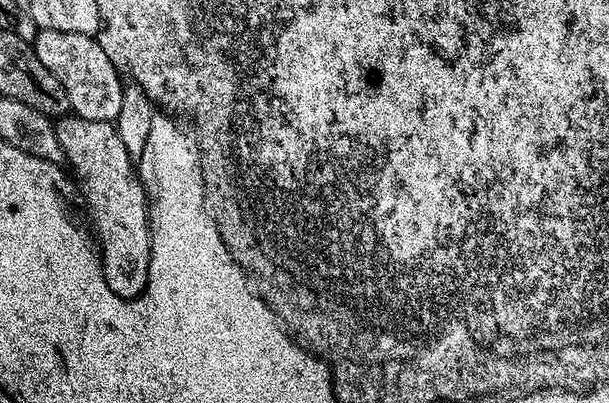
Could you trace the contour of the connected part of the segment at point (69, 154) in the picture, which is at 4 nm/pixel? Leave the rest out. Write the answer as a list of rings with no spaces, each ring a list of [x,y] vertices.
[[[64,116],[55,123],[58,144],[62,144],[64,162],[72,165],[72,170],[84,183],[80,190],[84,193],[84,206],[88,209],[87,221],[100,252],[100,264],[106,284],[117,296],[139,299],[148,283],[150,268],[150,228],[148,227],[148,195],[144,192],[144,183],[138,177],[134,160],[126,152],[125,145],[119,140],[115,125],[98,120],[82,120],[75,116]]]

